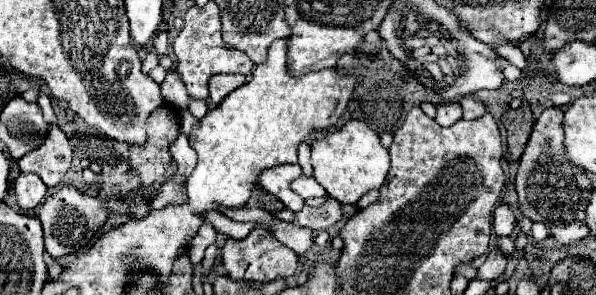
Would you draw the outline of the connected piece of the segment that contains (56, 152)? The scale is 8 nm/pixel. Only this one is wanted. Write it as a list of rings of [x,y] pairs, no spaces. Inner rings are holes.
[[[49,126],[43,144],[19,160],[23,174],[37,174],[47,186],[57,186],[71,166],[71,144],[59,126]]]

